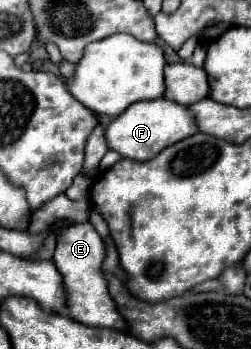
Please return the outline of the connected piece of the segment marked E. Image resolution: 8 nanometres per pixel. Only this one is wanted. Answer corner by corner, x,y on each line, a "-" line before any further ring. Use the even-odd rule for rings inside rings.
73,223
67,229
63,229
63,235
57,241
57,249
53,255
53,261
63,275
63,283
67,289
67,315
83,325
89,327
107,327
107,329
119,329
129,331
129,323
125,317
117,311
117,305
113,303
109,291
107,291
107,279
103,275
103,261
105,261
105,243
93,229
93,225
87,223

